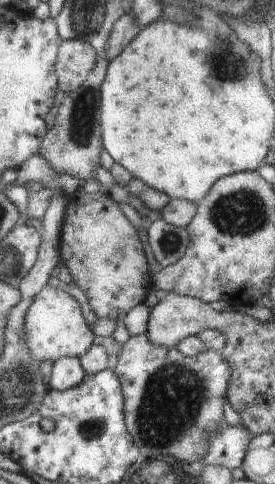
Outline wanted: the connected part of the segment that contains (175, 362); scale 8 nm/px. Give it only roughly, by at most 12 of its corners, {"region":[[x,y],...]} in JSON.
{"region":[[130,336],[124,422],[144,459],[197,465],[231,365]]}

